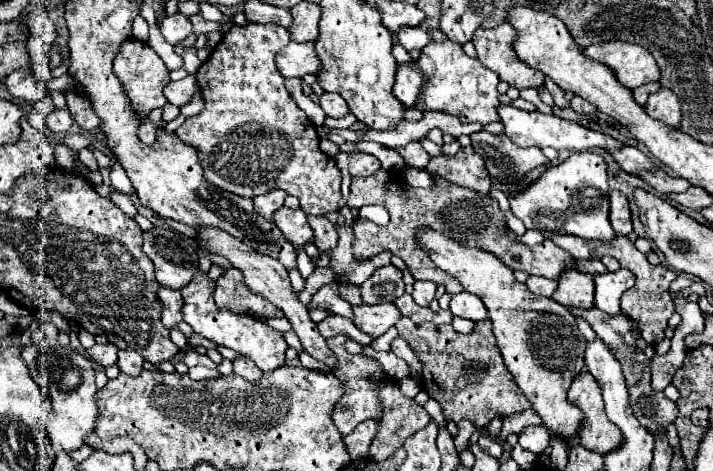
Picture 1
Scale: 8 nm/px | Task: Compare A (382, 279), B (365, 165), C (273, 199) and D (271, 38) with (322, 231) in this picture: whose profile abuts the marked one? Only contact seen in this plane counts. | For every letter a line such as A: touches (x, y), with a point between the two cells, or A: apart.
A: apart
B: apart
C: apart
D: touches (316, 215)

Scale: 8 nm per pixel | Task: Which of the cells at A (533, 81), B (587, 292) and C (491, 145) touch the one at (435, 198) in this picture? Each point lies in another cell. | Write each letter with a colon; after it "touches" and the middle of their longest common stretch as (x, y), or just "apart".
A: apart
B: touches (563, 271)
C: apart

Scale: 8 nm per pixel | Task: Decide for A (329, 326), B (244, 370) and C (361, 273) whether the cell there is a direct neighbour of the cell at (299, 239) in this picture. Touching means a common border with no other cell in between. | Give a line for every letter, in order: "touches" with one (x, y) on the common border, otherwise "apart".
A: apart
B: apart
C: apart

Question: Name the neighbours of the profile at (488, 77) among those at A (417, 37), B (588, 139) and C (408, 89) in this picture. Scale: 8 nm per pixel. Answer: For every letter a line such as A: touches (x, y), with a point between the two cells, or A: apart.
A: touches (429, 40)
B: touches (497, 112)
C: touches (418, 97)

